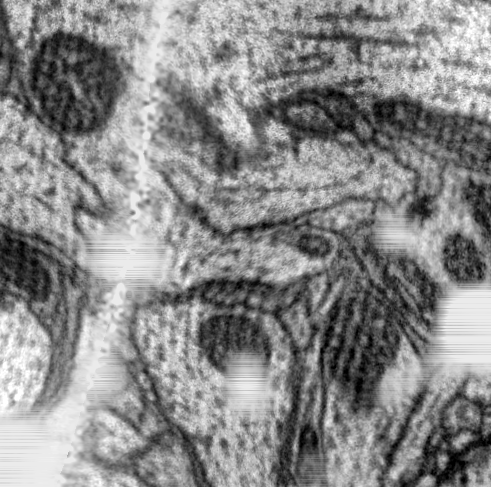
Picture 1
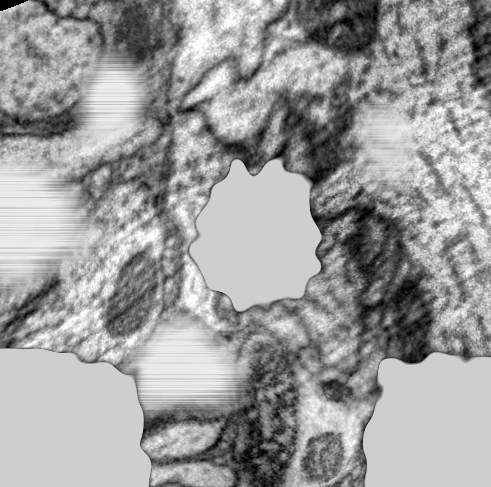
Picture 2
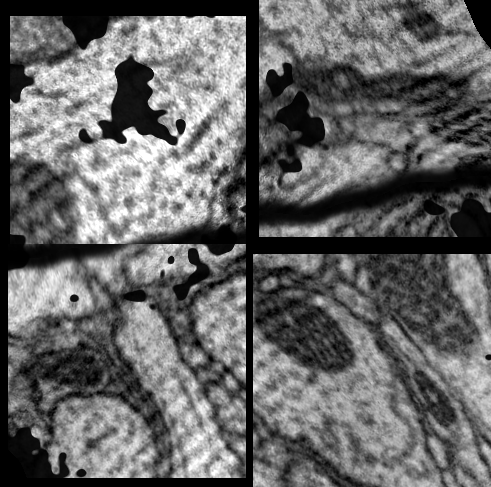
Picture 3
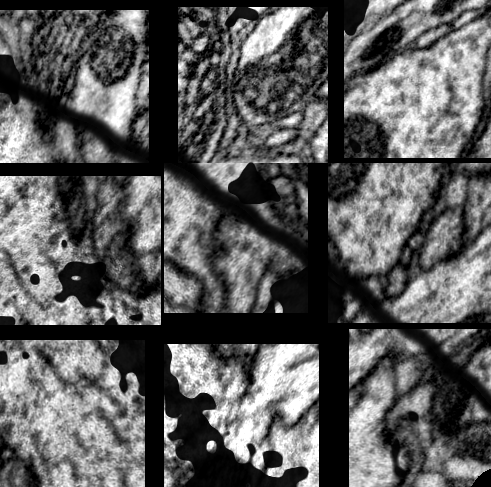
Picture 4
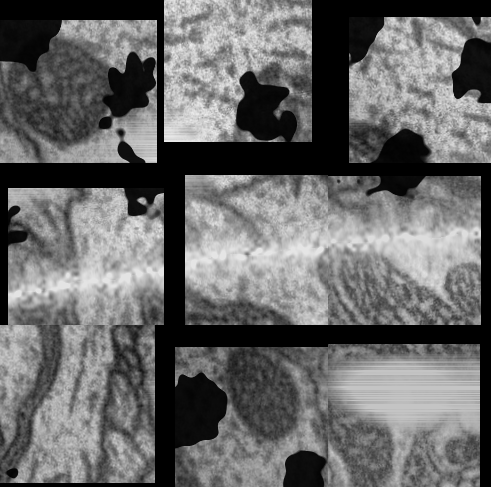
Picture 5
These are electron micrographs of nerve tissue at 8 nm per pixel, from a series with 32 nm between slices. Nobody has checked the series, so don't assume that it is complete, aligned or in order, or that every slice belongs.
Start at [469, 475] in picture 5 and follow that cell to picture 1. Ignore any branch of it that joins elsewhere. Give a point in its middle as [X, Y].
[462, 441]

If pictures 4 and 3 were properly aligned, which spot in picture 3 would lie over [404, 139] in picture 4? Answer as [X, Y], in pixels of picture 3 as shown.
[329, 394]

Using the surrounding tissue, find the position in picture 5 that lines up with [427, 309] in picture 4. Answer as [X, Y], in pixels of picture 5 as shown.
[86, 350]

